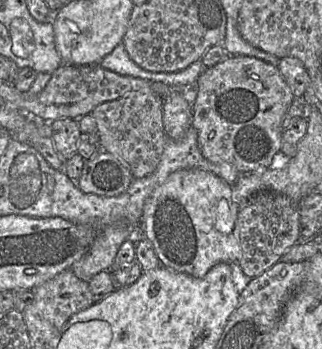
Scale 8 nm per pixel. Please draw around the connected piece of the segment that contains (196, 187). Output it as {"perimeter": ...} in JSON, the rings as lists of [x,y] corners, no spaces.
{"perimeter":[[[197,168],[178,170],[145,201],[139,224],[140,237],[135,236],[132,241],[149,241],[163,267],[200,279],[218,263],[239,264],[239,210],[232,199],[232,186],[222,178]]]}

